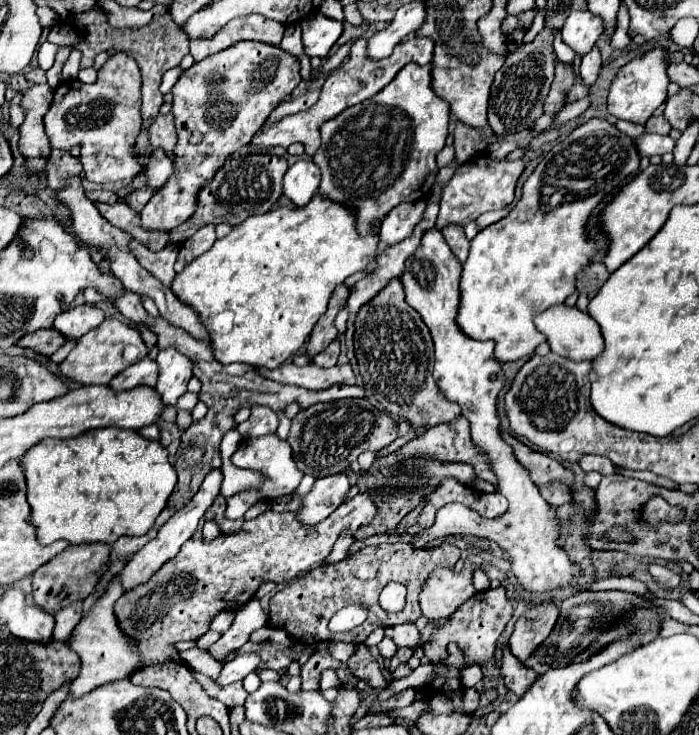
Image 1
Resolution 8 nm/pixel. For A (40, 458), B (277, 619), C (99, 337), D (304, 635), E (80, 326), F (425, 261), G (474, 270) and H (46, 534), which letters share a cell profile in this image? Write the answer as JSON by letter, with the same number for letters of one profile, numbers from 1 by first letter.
{"A":1,"B":2,"C":3,"D":2,"E":4,"F":5,"G":6,"H":1}

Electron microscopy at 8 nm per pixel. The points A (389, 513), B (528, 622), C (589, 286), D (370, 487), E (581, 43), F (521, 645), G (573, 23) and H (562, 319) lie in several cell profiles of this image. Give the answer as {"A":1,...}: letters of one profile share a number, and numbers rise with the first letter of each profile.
{"A":1,"B":2,"C":3,"D":1,"E":4,"F":2,"G":4,"H":5}

